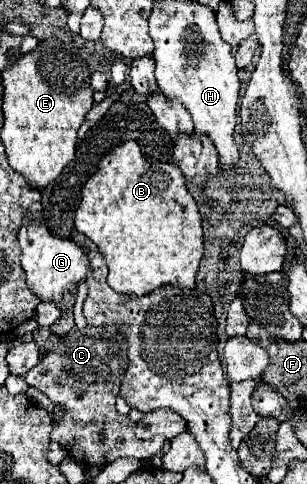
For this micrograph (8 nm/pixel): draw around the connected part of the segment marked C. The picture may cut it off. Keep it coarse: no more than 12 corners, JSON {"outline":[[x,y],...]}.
{"outline":[[75,326],[29,386],[63,410],[51,440],[85,466],[147,460],[115,410],[127,344],[119,326]]}

